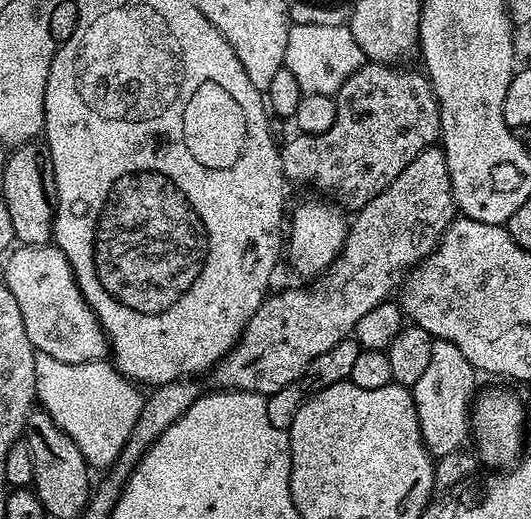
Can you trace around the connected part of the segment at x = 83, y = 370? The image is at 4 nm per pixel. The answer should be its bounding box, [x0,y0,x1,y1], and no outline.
[34,351,144,469]

